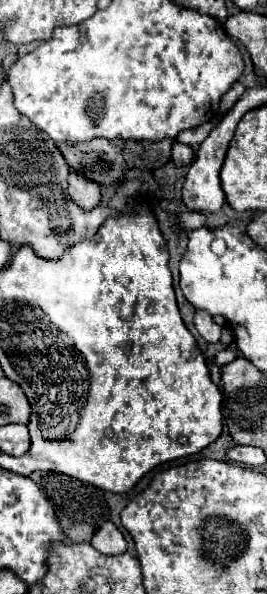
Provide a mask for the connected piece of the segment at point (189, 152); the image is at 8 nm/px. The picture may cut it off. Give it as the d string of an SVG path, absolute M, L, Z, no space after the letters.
M174 142L174 148L172 148L172 160L174 160L176 166L186 168L186 166L190 166L192 158L194 158L194 150L192 150L190 146L180 144L180 142Z

